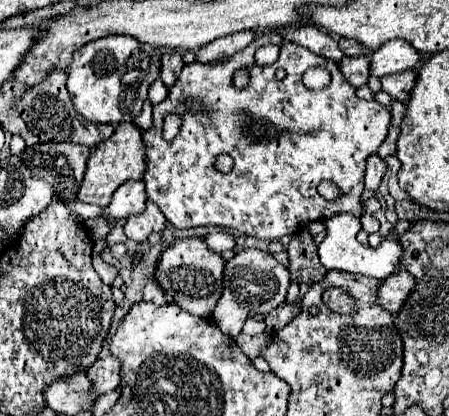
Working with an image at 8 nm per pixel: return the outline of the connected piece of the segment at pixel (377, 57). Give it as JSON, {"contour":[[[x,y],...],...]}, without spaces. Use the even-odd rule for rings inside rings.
{"contour":[[[393,39],[383,43],[371,55],[371,75],[383,77],[391,73],[401,73],[407,69],[415,69],[421,61],[421,55],[403,39]]]}

